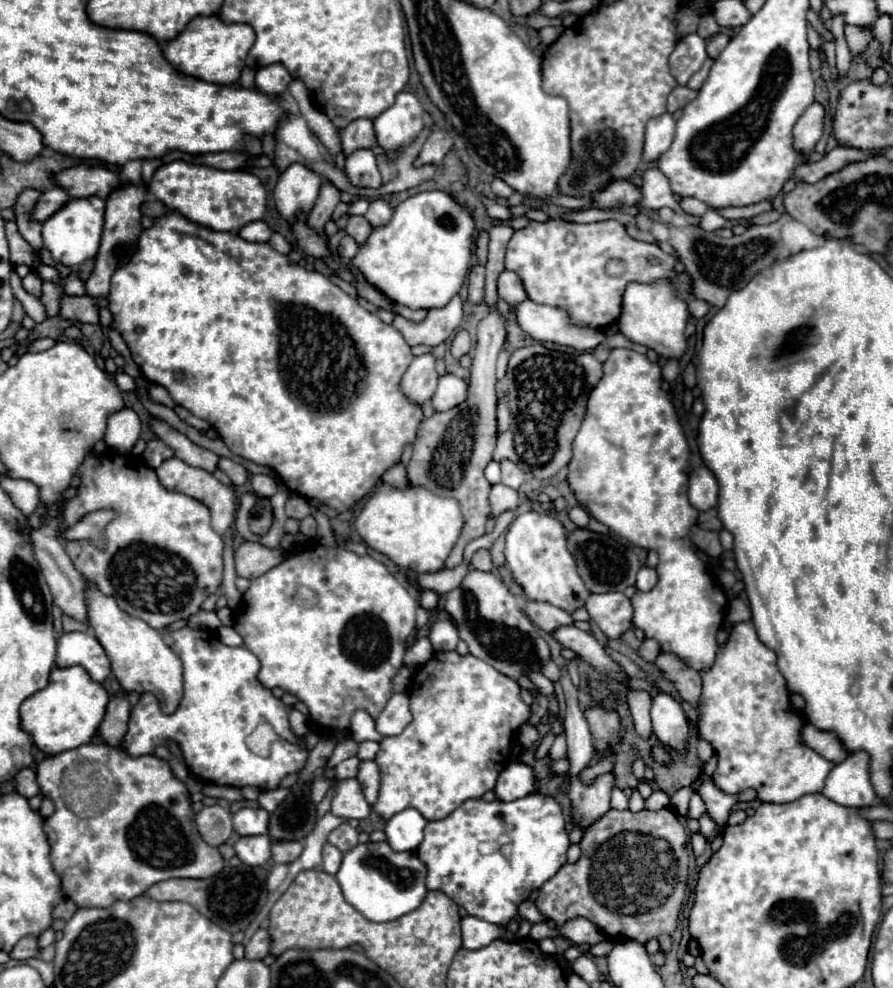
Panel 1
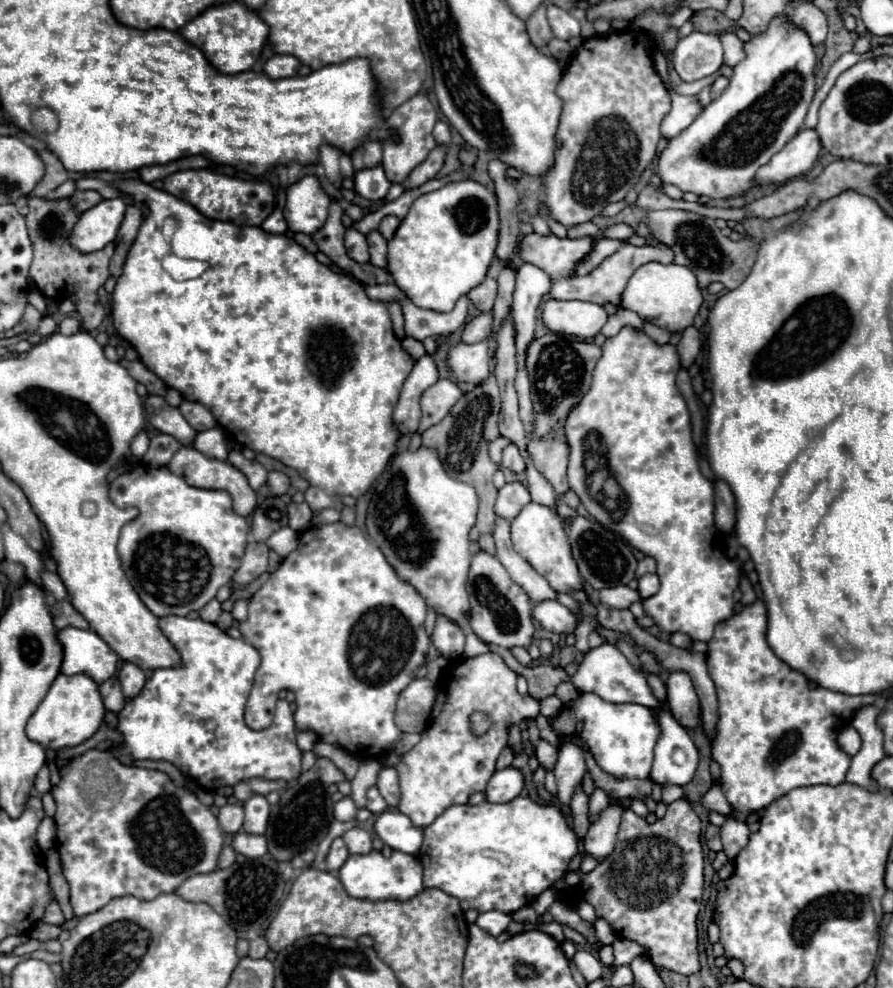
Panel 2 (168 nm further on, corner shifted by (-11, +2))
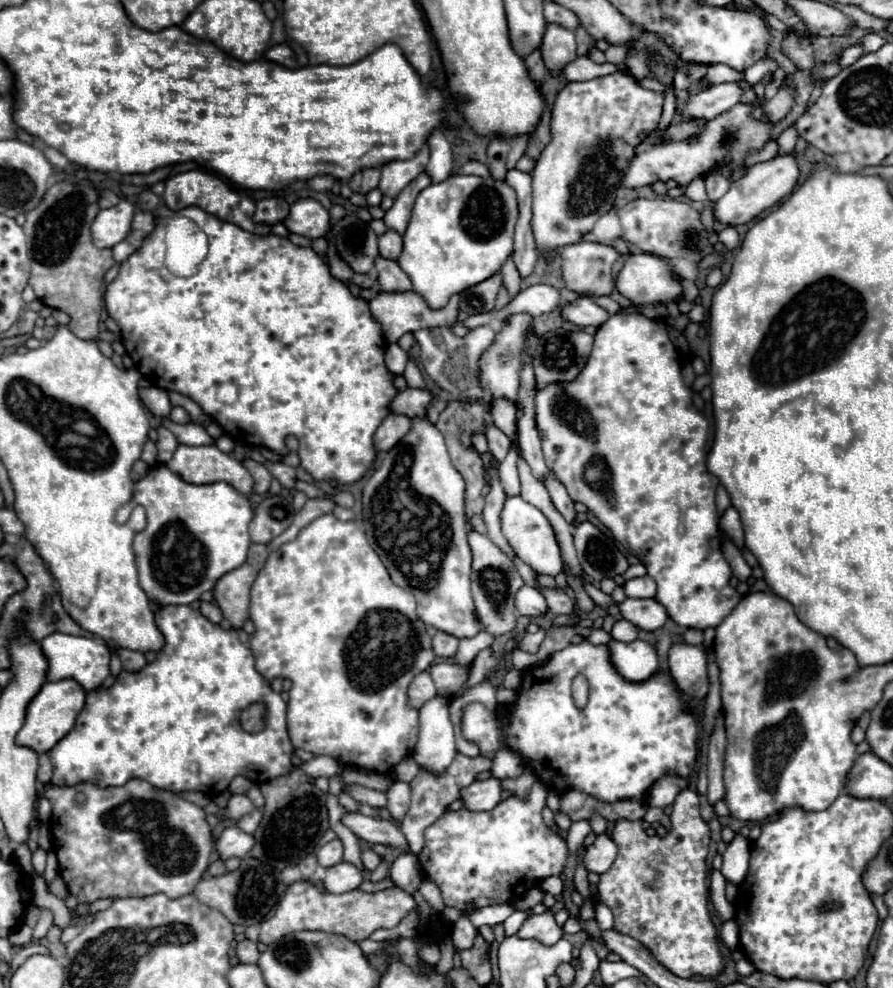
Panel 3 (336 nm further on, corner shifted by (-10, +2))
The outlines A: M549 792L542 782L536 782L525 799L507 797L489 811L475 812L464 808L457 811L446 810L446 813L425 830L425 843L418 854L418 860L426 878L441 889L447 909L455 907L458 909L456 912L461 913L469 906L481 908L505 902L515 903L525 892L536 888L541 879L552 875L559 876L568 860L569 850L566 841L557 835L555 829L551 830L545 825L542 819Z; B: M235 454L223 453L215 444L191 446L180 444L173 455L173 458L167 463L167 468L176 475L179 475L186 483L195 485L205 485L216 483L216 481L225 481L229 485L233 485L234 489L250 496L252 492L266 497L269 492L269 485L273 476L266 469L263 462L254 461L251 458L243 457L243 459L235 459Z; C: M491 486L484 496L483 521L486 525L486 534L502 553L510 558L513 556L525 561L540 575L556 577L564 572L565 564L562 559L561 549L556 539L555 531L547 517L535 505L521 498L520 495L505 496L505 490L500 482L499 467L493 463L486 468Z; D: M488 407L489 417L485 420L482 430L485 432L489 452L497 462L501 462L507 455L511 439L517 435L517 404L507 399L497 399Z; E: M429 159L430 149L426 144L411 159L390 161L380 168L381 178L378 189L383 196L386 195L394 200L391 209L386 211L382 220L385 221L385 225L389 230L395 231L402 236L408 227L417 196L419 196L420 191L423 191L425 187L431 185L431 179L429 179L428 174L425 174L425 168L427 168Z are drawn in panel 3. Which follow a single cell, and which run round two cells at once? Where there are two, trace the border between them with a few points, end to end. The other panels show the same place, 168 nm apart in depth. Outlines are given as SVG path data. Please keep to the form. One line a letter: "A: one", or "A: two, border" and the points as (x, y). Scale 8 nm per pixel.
A: one
B: two, border (241, 459), (241, 463), (253, 479), (253, 491)
C: two, border (506, 496), (499, 514), (500, 530), (516, 555)
D: two, border (488, 418), (500, 429), (510, 439)
E: two, border (424, 172), (421, 172), (393, 199)

